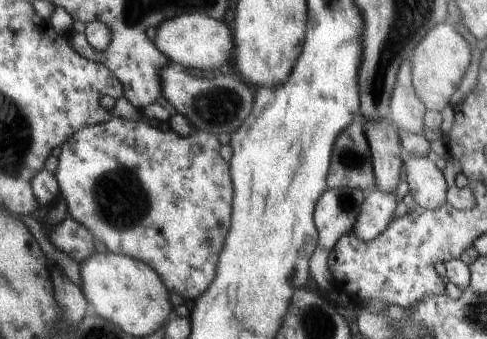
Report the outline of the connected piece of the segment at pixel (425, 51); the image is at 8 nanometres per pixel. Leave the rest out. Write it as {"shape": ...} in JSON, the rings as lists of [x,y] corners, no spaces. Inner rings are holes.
{"shape":[[[444,21],[428,31],[410,59],[413,67],[413,86],[416,88],[417,95],[422,97],[422,103],[425,103],[426,107],[440,113],[448,105],[466,69],[470,67],[470,49],[466,41],[454,31],[450,21]]]}

